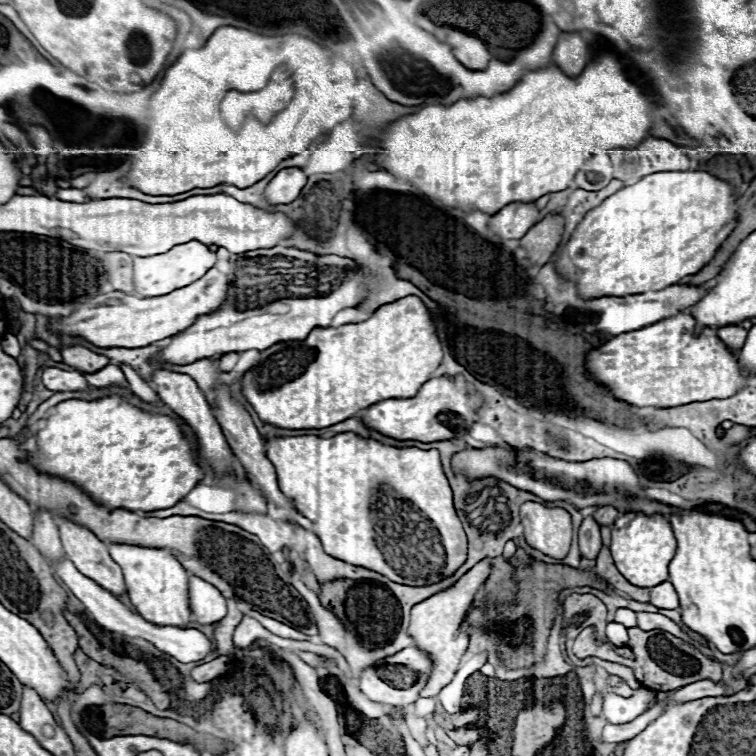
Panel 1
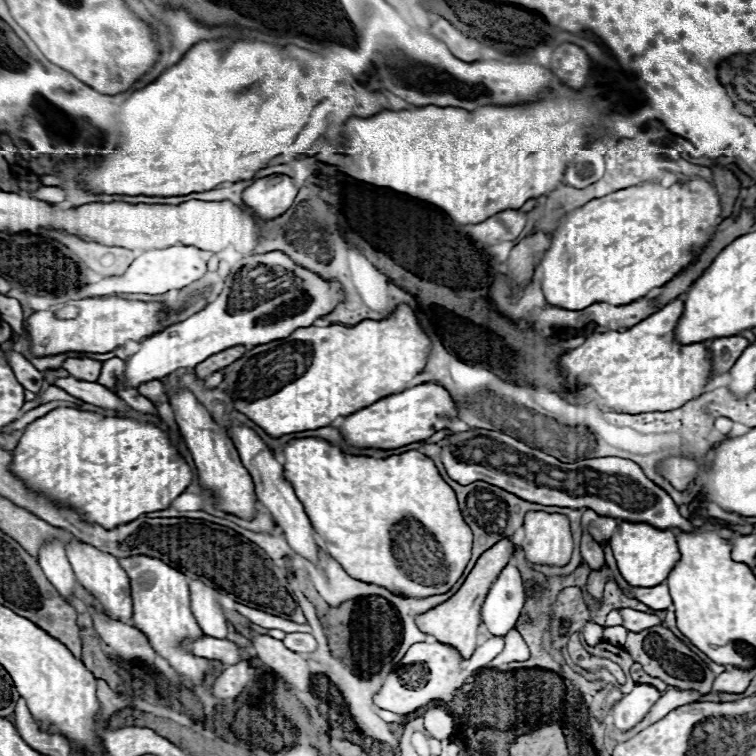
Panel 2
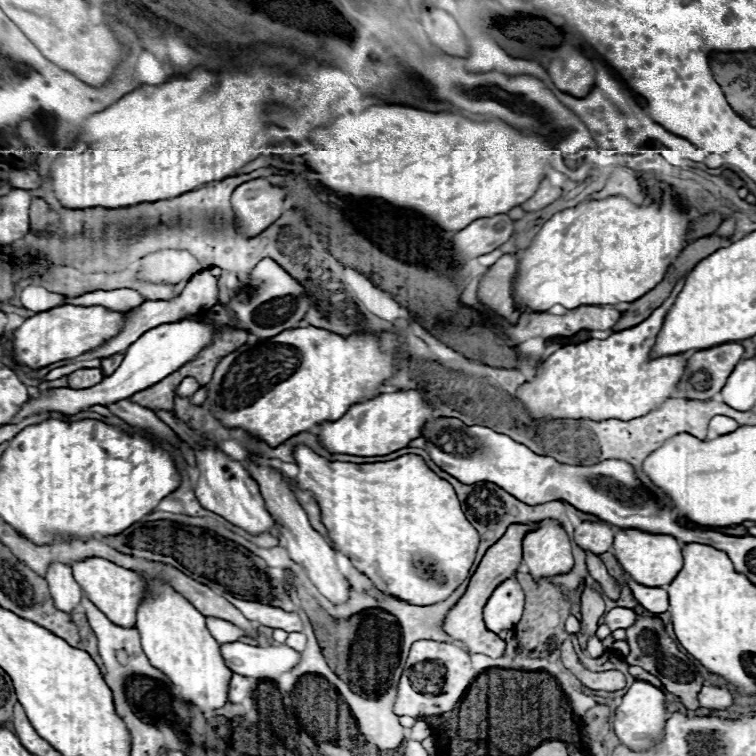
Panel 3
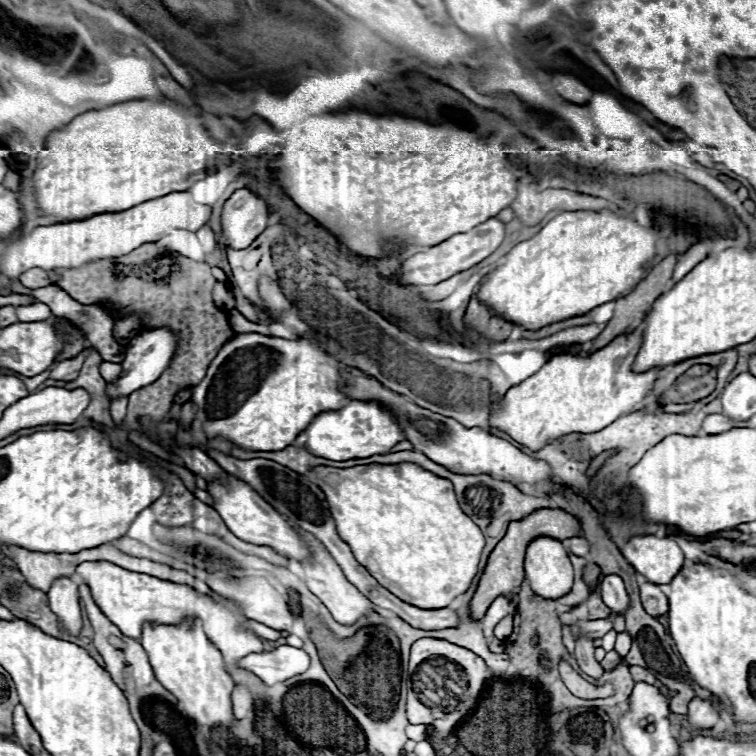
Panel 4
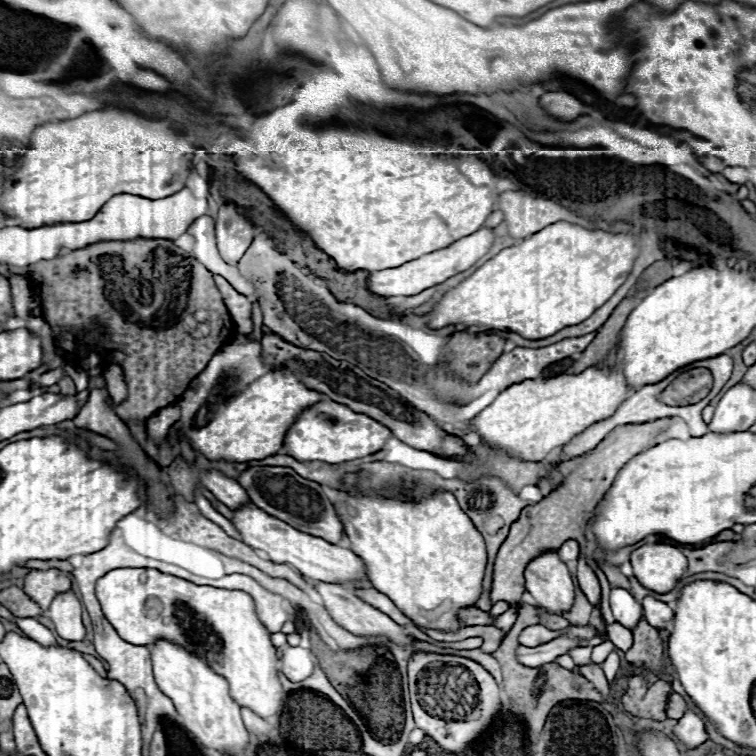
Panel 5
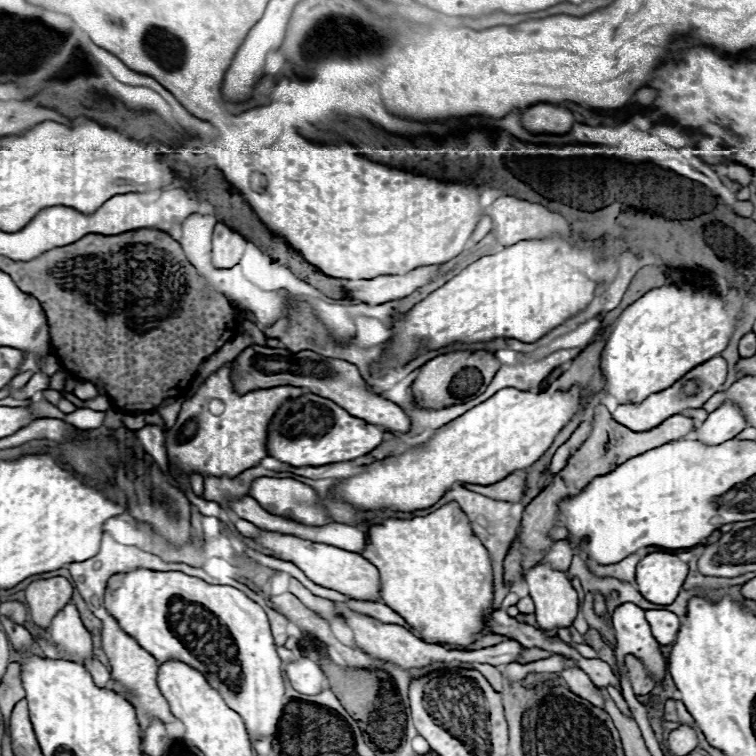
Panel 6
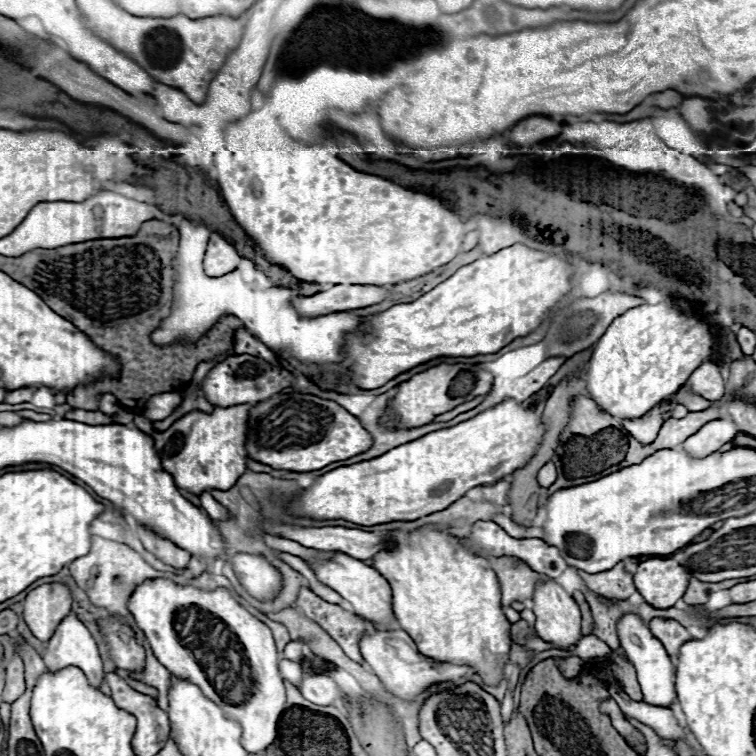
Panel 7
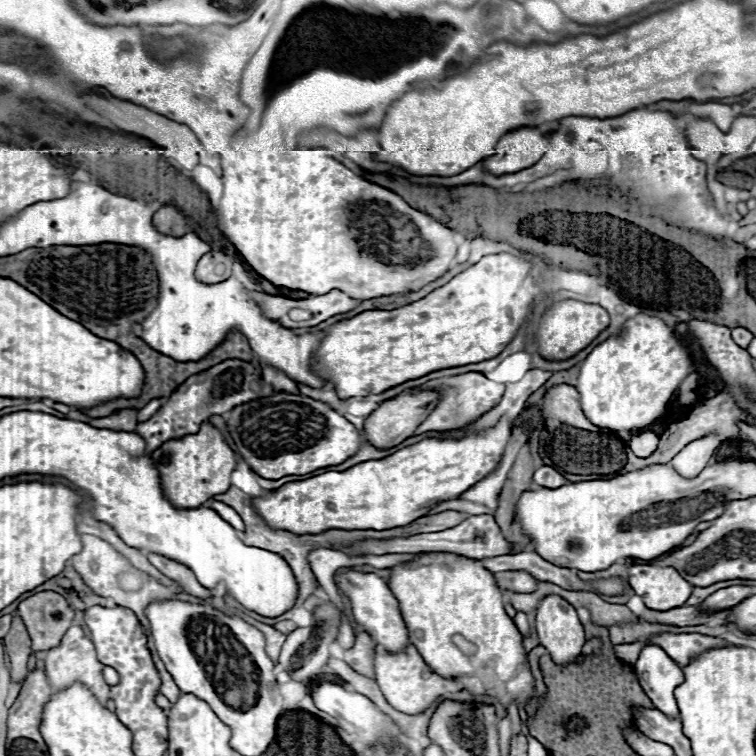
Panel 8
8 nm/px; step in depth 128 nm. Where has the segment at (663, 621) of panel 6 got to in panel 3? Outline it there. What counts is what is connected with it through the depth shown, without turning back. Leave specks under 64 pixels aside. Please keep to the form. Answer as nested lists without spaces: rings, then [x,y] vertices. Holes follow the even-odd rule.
[[[626,578],[624,582],[630,586],[634,598],[638,600],[638,604],[644,606],[648,612],[652,612],[652,614],[662,614],[662,612],[668,610],[668,594],[666,594],[662,588],[642,586],[642,584],[638,584],[638,582],[634,582],[634,580],[628,580],[628,578]]]

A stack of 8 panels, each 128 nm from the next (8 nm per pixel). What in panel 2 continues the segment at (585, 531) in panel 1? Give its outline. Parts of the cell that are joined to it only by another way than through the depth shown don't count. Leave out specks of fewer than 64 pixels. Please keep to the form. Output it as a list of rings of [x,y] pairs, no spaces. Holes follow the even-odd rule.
[[[582,534],[582,544],[580,544],[580,550],[582,550],[582,558],[584,562],[592,568],[592,570],[598,570],[604,566],[604,552],[602,552],[602,546],[598,542],[594,542],[594,538],[590,534]]]

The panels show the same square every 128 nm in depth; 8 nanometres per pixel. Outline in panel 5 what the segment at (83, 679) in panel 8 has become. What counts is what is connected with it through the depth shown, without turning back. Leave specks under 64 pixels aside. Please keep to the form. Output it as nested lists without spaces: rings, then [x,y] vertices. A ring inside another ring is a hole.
[[[72,590],[54,598],[48,618],[52,620],[58,636],[64,640],[84,640],[86,630],[82,624],[82,606]]]

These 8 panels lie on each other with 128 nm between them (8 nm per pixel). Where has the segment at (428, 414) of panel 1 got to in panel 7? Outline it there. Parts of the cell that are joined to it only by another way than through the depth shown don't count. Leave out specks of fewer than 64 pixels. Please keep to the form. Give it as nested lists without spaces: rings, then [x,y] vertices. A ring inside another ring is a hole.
[[[278,394],[250,408],[244,448],[248,456],[274,470],[314,472],[332,462],[348,460],[372,446],[362,424],[332,400],[312,394]]]

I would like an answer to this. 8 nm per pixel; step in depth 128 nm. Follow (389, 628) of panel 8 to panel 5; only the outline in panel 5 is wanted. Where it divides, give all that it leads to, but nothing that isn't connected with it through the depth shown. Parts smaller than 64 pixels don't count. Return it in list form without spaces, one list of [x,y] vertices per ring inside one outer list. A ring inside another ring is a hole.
[[[246,504],[240,510],[234,510],[234,526],[242,534],[242,542],[252,546],[254,550],[262,550],[268,554],[268,558],[276,564],[292,564],[296,570],[300,570],[306,578],[328,582],[328,584],[354,584],[358,580],[366,580],[366,566],[360,556],[356,556],[350,548],[340,544],[330,544],[318,536],[310,536],[304,532],[298,532],[296,528],[288,526],[286,522],[268,516],[254,504]]]

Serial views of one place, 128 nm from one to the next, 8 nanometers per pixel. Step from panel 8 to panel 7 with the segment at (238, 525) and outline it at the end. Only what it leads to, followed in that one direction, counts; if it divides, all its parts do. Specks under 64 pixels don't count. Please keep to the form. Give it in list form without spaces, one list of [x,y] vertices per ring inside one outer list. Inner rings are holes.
[[[204,492],[204,494],[200,496],[200,506],[208,512],[208,516],[210,516],[212,520],[228,520],[228,518],[230,518],[230,514],[226,512],[226,508],[222,508],[222,504],[218,504],[208,492]]]

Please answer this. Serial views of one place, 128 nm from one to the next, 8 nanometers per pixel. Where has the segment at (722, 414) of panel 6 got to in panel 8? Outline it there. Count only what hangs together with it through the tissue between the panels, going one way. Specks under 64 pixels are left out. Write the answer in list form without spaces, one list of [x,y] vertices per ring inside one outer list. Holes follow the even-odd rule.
[[[706,436],[700,440],[690,442],[688,446],[684,446],[672,460],[672,468],[680,474],[680,476],[698,476],[698,472],[702,472],[702,468],[706,468],[708,460],[714,456],[716,448],[722,444],[722,440],[718,436]]]

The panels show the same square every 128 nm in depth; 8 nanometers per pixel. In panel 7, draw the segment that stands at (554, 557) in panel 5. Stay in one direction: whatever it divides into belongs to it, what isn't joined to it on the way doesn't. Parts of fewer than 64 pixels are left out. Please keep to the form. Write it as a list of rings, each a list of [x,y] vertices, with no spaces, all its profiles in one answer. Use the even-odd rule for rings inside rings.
[[[554,580],[540,582],[534,592],[536,632],[556,648],[570,648],[582,636],[580,608]]]

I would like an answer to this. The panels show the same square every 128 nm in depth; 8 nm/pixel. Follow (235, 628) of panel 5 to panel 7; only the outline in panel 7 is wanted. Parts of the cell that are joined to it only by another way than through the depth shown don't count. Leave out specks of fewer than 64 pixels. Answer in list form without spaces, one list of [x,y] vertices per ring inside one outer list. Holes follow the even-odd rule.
[[[156,578],[142,582],[130,596],[128,610],[136,624],[144,630],[154,656],[164,664],[172,676],[182,676],[202,688],[202,694],[214,700],[224,716],[242,726],[242,746],[250,754],[264,752],[276,738],[276,728],[282,712],[288,708],[284,700],[284,682],[278,672],[278,652],[270,628],[242,608],[226,588],[204,592],[192,586],[178,586],[170,580]]]

